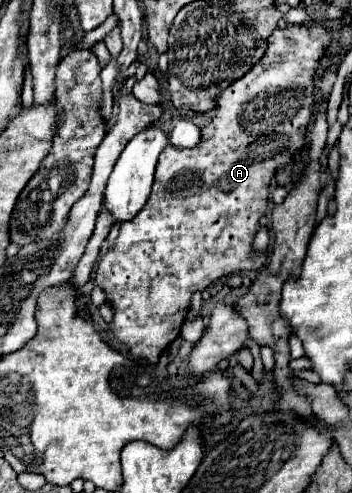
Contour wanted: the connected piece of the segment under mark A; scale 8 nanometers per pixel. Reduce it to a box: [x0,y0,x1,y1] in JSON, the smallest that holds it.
[92,25,330,365]

